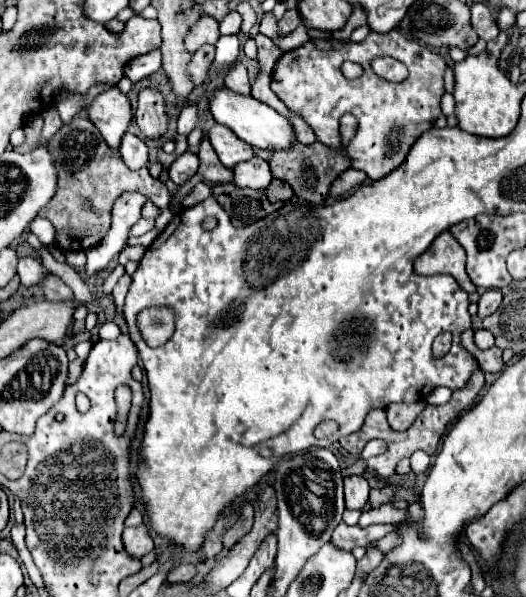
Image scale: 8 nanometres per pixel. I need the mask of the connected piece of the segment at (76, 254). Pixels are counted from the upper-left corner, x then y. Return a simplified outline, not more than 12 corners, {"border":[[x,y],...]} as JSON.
{"border":[[83,250],[65,253],[66,262],[74,269],[86,266]]}

